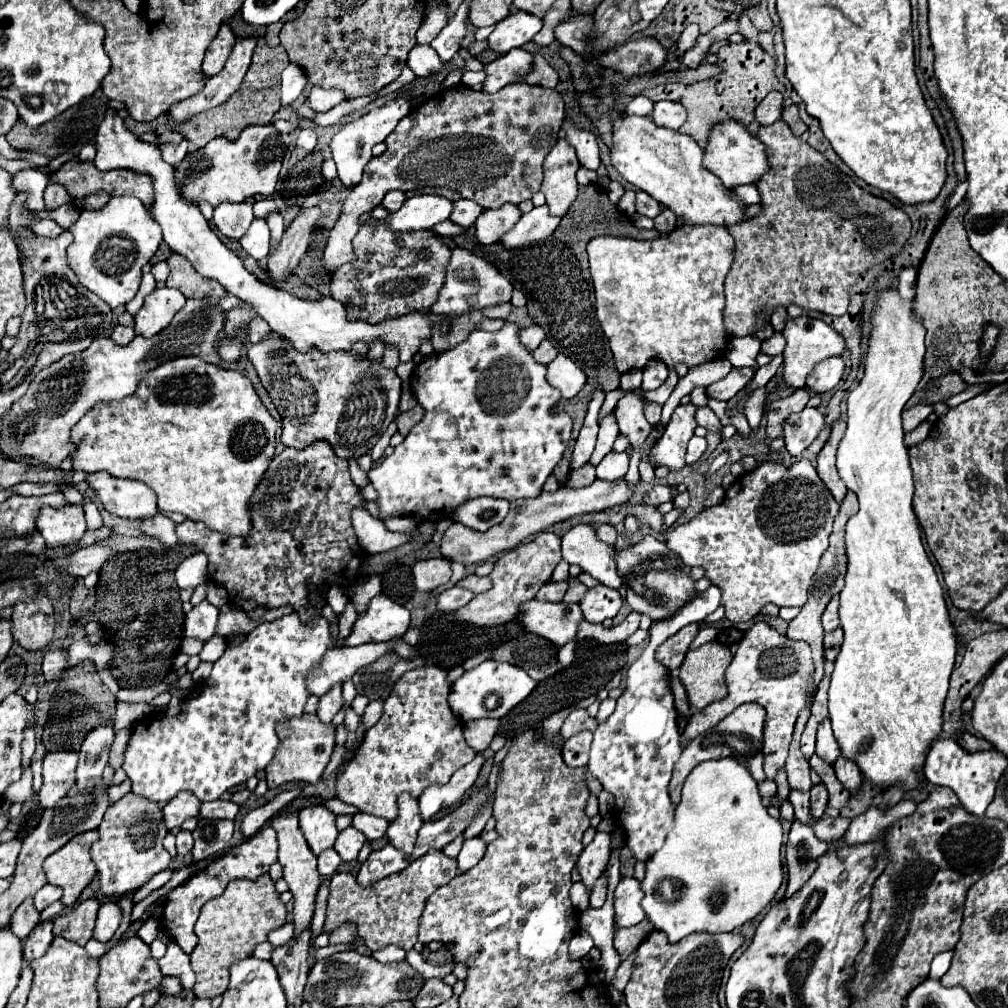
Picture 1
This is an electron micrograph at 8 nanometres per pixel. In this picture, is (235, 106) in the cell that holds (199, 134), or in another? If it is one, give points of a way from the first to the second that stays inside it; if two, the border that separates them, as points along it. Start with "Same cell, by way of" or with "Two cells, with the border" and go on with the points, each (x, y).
Same cell, by way of (219, 120)

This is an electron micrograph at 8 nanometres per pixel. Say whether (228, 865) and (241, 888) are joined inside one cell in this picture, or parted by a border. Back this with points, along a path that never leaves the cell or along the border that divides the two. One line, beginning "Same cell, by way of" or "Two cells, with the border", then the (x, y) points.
Two cells, with the border (192, 951), (194, 951), (199, 941), (194, 927), (202, 907), (208, 901), (222, 895), (232, 881), (236, 879), (255, 881), (262, 875), (269, 873)

